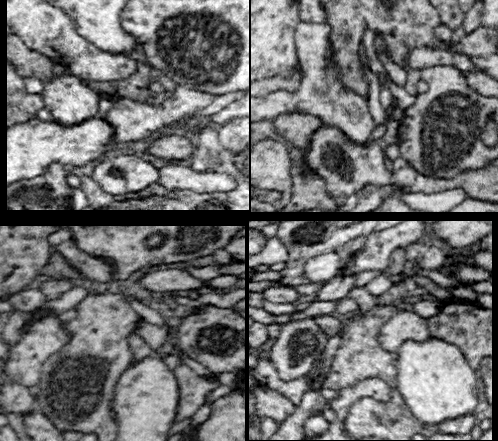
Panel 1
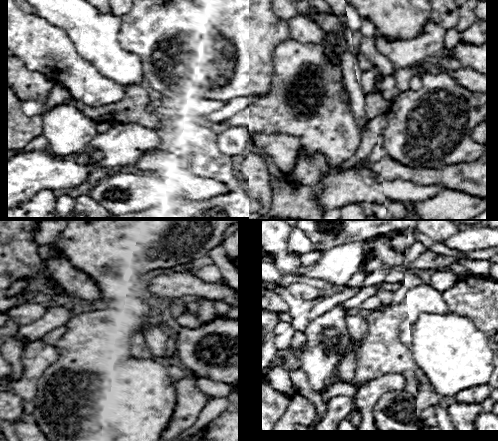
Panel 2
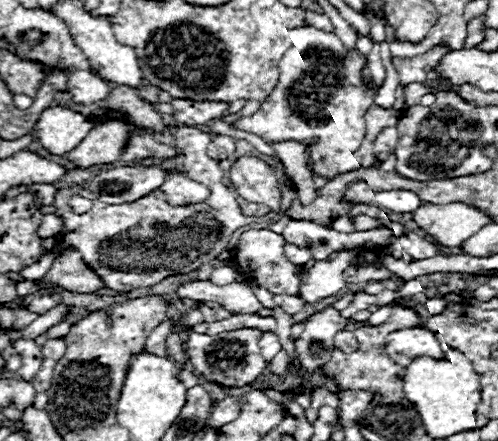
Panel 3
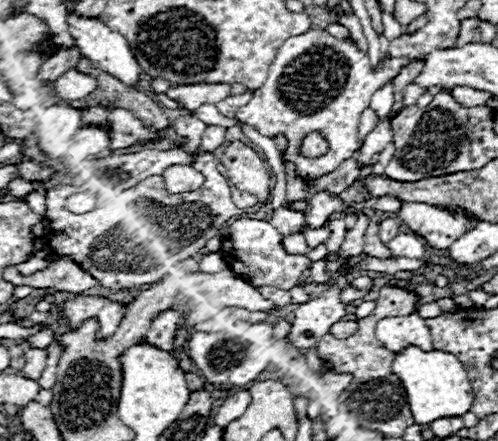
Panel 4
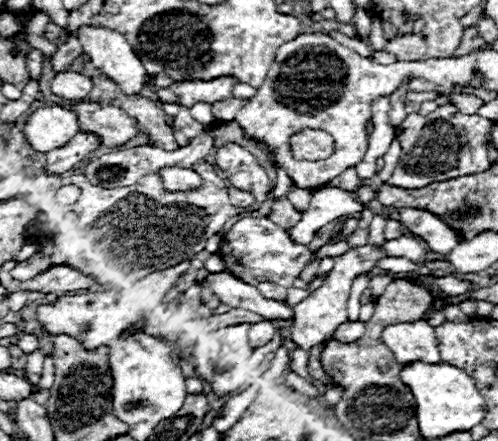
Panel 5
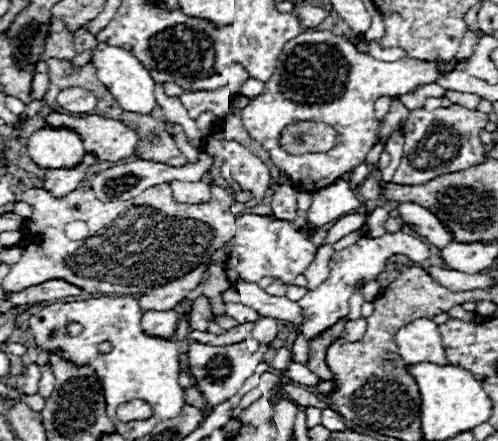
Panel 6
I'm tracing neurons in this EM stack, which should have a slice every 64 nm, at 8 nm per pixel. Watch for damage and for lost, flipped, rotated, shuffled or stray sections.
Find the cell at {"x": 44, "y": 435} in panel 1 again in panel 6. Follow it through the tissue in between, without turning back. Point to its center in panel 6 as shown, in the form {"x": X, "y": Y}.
{"x": 26, "y": 425}

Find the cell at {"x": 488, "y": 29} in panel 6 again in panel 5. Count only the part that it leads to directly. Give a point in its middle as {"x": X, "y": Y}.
{"x": 486, "y": 27}

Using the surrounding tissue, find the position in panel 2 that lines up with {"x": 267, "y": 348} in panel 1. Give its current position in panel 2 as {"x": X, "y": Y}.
{"x": 295, "y": 350}

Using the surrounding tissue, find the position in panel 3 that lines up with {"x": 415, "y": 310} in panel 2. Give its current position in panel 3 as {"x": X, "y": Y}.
{"x": 406, "y": 348}

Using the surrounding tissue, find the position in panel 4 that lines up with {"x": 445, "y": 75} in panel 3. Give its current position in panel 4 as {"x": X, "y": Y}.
{"x": 440, "y": 73}

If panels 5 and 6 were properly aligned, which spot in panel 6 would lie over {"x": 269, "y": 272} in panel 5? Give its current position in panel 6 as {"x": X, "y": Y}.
{"x": 273, "y": 267}

